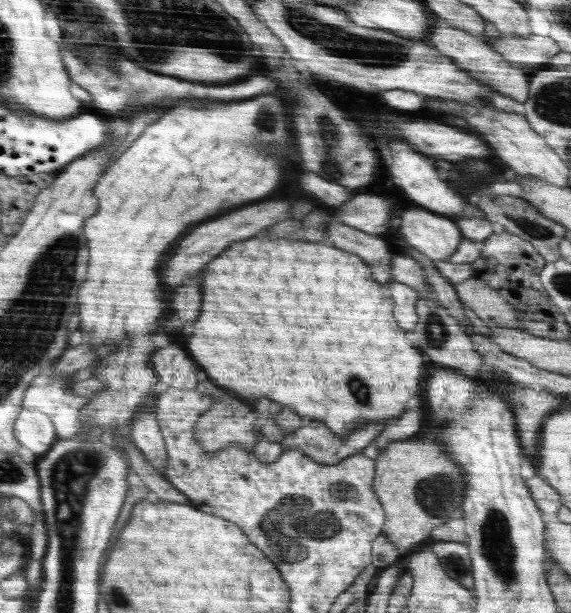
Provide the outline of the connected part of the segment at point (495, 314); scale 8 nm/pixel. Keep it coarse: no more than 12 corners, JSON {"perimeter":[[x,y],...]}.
{"perimeter":[[470,277],[453,288],[491,331],[521,329],[514,305],[486,281]]}

